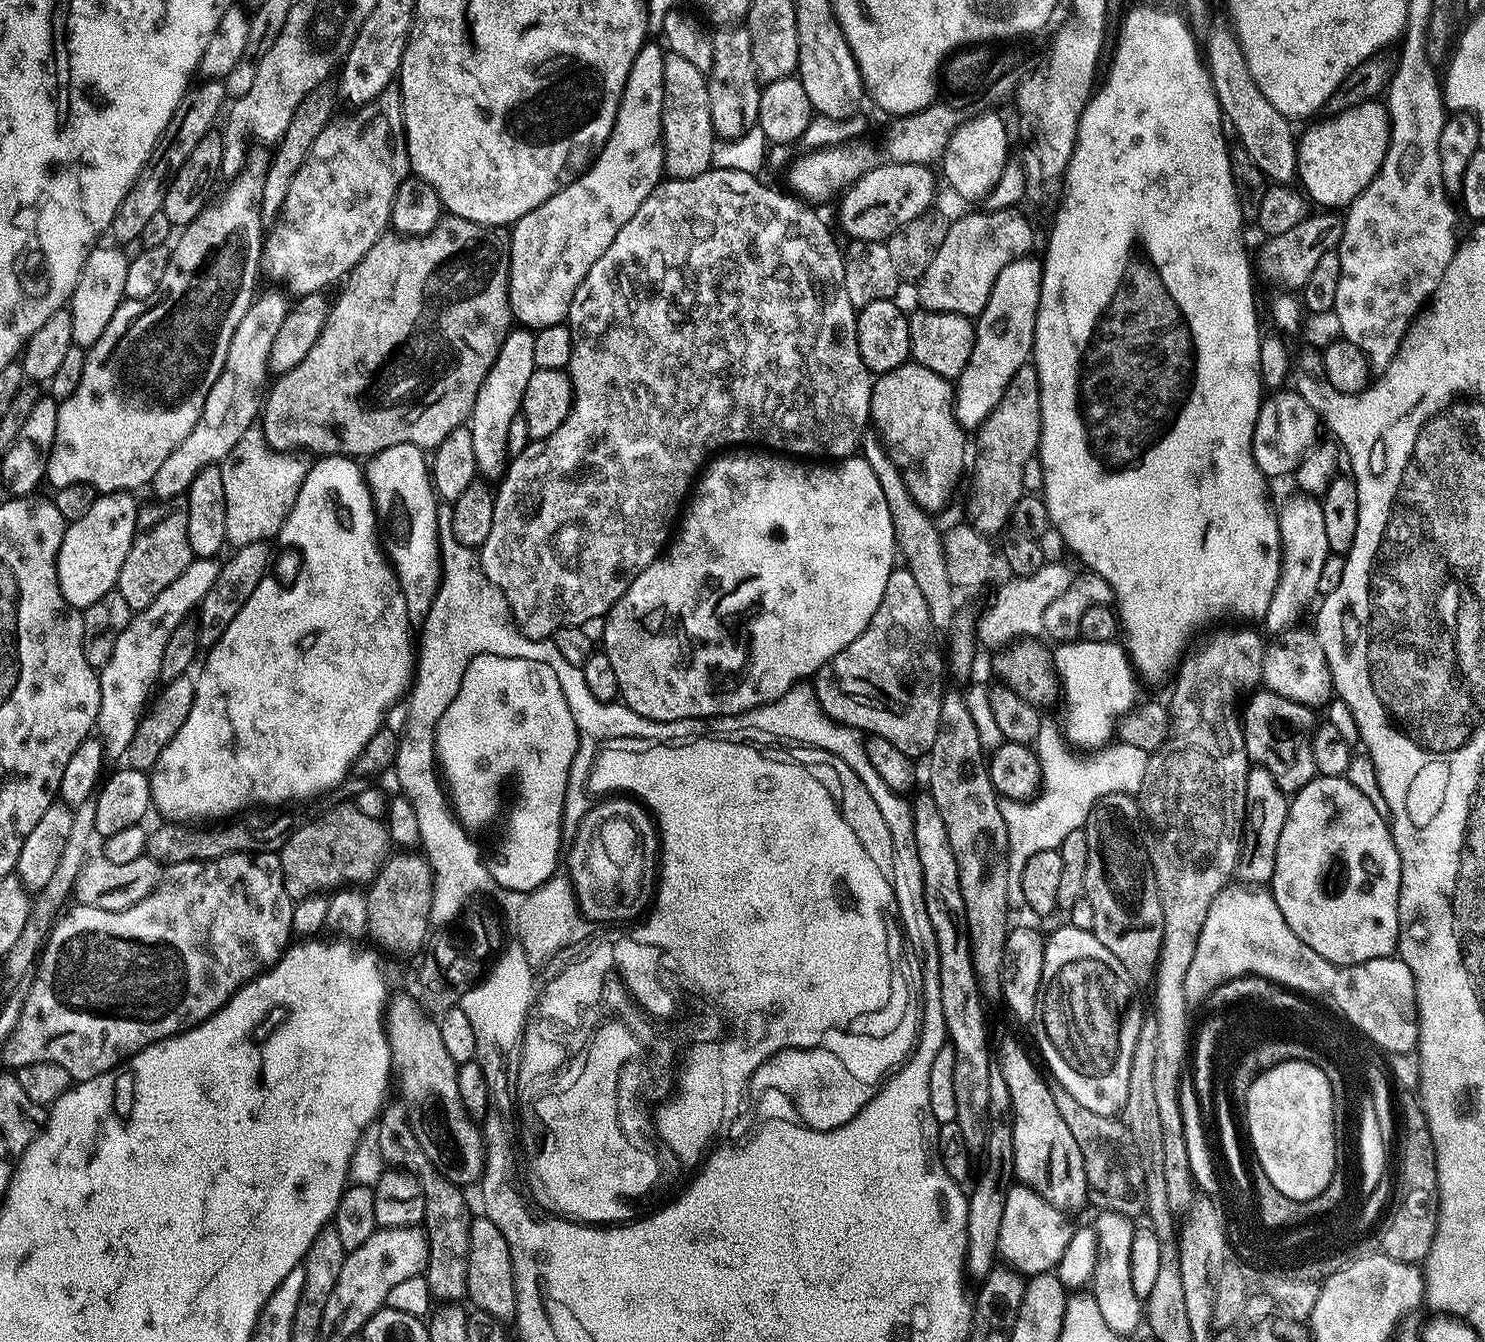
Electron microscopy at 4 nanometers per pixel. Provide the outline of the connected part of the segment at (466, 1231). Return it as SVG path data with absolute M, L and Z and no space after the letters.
M403 1102L389 1103L378 1117L374 1136L381 1147L385 1165L392 1170L403 1170L416 1177L424 1195L424 1222L422 1231L428 1237L428 1267L423 1275L433 1297L440 1302L460 1302L468 1295L468 1255L470 1254L470 1226L474 1212L468 1209L468 1200L461 1189L447 1180L440 1169L426 1158L412 1129L408 1106Z

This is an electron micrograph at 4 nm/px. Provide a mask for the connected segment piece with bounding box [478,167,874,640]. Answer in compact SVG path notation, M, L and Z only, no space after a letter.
M711 167L694 178L661 179L646 202L634 210L634 218L630 218L630 222L618 230L614 242L606 246L606 254L590 266L578 290L574 290L566 321L572 332L572 353L566 369L572 379L572 408L554 434L544 440L531 441L522 454L511 457L494 492L496 501L490 534L486 534L486 542L478 549L480 568L506 598L512 619L523 636L546 640L565 624L581 626L588 618L607 617L618 598L626 594L630 582L660 557L698 473L721 450L729 446L763 446L796 458L847 458L859 449L860 437L870 424L874 376L862 362L858 350L858 310L846 294L841 245L836 245L827 222L812 209L815 207L795 195L787 196L763 184L760 178L742 170Z

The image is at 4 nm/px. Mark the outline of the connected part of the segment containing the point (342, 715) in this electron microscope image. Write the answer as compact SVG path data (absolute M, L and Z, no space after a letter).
M321 456L321 457L319 457L319 459L317 459L317 460L316 460L316 461L315 461L315 462L316 462L316 463L317 463L317 464L316 464L316 465L315 465L315 464L314 464L314 463L313 463L313 464L312 464L312 465L311 465L311 467L309 467L309 470L308 470L308 473L307 473L307 474L306 474L306 478L305 478L305 479L304 479L304 481L303 481L303 482L302 482L302 490L298 490L298 498L297 498L297 499L296 499L296 501L295 501L295 502L294 502L294 506L293 506L293 507L292 507L292 509L291 509L291 510L290 510L290 514L289 514L289 515L288 515L288 517L287 517L287 518L286 518L286 522L285 522L285 523L284 523L284 525L283 525L283 526L282 526L282 530L281 530L281 531L280 531L280 535L279 535L279 537L278 537L278 540L279 540L279 543L280 543L280 542L282 542L282 543L284 543L284 544L285 544L285 546L286 546L286 547L288 547L288 548L297 548L297 550L298 550L298 551L300 551L300 556L301 556L301 558L302 558L302 559L304 559L304 565L302 565L302 566L301 566L301 568L300 568L300 573L298 573L298 574L297 574L297 576L296 576L296 581L294 581L294 582L293 582L293 584L292 584L292 585L290 585L290 586L289 586L289 588L287 588L287 586L286 586L286 585L284 585L284 584L279 584L279 582L278 582L278 581L276 581L276 580L275 580L275 578L274 578L274 576L275 576L275 575L272 575L272 574L269 574L269 575L266 575L266 576L264 576L264 577L263 577L263 578L262 578L262 582L258 582L258 587L256 587L256 589L254 589L254 594L250 594L250 598L246 598L246 606L242 606L242 610L238 610L238 615L236 615L236 616L235 616L235 618L234 618L234 622L230 622L230 626L226 626L226 634L222 634L222 638L218 638L218 642L217 642L217 643L216 643L216 644L215 644L215 645L214 645L214 646L213 646L213 647L212 647L212 648L210 648L210 649L207 649L207 652L206 652L206 655L205 655L205 656L208 656L208 657L206 657L206 658L205 658L205 660L204 660L204 669L202 669L202 670L201 670L201 672L200 672L200 676L199 676L199 675L197 675L197 676L196 676L196 677L195 677L195 682L196 682L196 697L195 697L195 698L194 698L194 706L190 706L190 714L189 714L189 715L188 715L188 717L187 717L187 718L186 718L186 722L182 722L182 730L178 730L178 734L174 734L174 738L170 738L170 746L166 746L166 750L162 750L162 754L161 754L161 755L160 755L160 757L159 757L159 758L158 758L158 762L157 762L157 763L156 763L156 764L155 764L155 765L154 765L154 766L153 766L153 768L151 768L151 770L150 770L150 779L151 779L151 782L152 782L152 803L153 803L153 805L154 805L154 808L155 808L155 811L157 811L157 810L158 810L158 811L160 811L160 812L161 812L161 814L162 814L162 815L164 815L164 816L161 816L161 817L163 817L163 819L164 819L164 820L165 820L165 821L168 821L168 822L192 822L192 819L194 819L194 818L195 818L195 816L224 816L224 815L226 815L226 814L227 814L227 812L233 812L233 814L236 814L236 813L239 813L239 812L240 812L240 811L241 811L241 810L247 810L247 809L249 809L249 808L251 808L251 807L253 807L253 806L280 806L280 805L283 805L283 804L284 804L284 803L285 803L285 802L292 802L292 801L288 801L288 800L296 800L296 799L298 799L298 798L299 798L299 796L316 796L316 795L318 795L318 794L319 794L319 792L328 792L328 791L330 791L330 790L331 790L331 788L336 788L336 787L338 787L338 786L339 786L339 784L340 784L340 783L342 783L342 782L343 782L343 780L344 780L344 779L346 779L346 778L347 778L347 779L349 779L349 776L350 776L350 773L351 773L351 771L352 771L352 764L353 764L353 762L354 762L354 761L356 761L356 759L357 759L357 758L358 758L358 754L362 754L362 746L366 746L366 742L370 742L370 738L374 738L374 734L375 734L375 733L376 733L376 731L377 731L377 730L379 730L379 729L380 729L380 728L381 728L381 727L382 727L382 725L383 725L383 724L384 724L384 723L385 723L385 720L384 720L384 715L386 715L386 714L387 714L387 712L388 712L388 711L390 711L390 710L391 710L391 708L392 708L392 703L394 703L394 702L395 702L395 700L396 700L396 699L398 699L398 698L399 698L399 696L400 696L400 695L402 695L402 694L403 694L403 692L404 692L404 695L405 695L405 693L407 693L407 692L408 692L408 691L409 691L409 688L410 688L410 683L411 683L411 682L412 682L412 681L413 681L413 678L414 678L414 636L413 636L413 640L412 640L412 636L411 636L411 634L410 634L410 633L408 633L408 631L410 631L410 625L409 625L409 623L408 623L408 611L407 611L407 610L406 610L406 598L405 598L405 597L404 597L404 591L402 591L402 590L401 590L401 588L400 588L400 579L398 579L398 577L396 577L396 570L395 570L395 568L393 568L393 567L392 567L392 565L391 565L391 563L389 563L389 561L388 561L388 560L387 560L387 559L386 559L386 552L385 552L385 549L384 549L384 548L383 548L383 547L382 547L382 536L381 536L381 533L380 533L380 532L379 532L379 531L378 531L378 517L377 517L377 514L376 514L376 503L375 503L375 502L373 502L373 500L372 500L372 491L371 491L371 490L370 490L370 489L369 489L369 488L368 488L368 477L367 477L367 475L366 475L366 472L365 472L365 469L364 469L364 468L363 468L363 467L361 467L361 465L360 465L360 468L359 468L359 466L358 466L358 465L356 465L356 464L359 464L359 463L357 463L357 461L356 461L356 460L355 460L355 459L353 459L353 457L351 457L351 456Z

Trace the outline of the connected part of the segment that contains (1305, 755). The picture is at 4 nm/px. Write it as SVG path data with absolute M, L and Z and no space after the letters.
M1256 690L1249 696L1252 697L1244 708L1244 718L1242 716L1248 759L1253 765L1270 770L1281 790L1295 794L1318 774L1312 745L1312 735L1318 727L1318 719L1312 713L1315 711L1309 705L1282 698L1277 692Z

